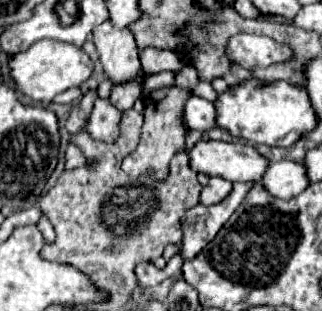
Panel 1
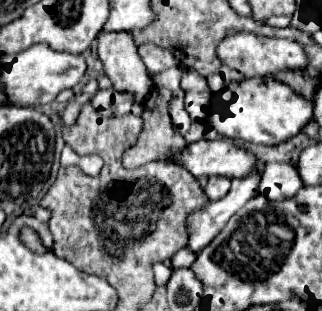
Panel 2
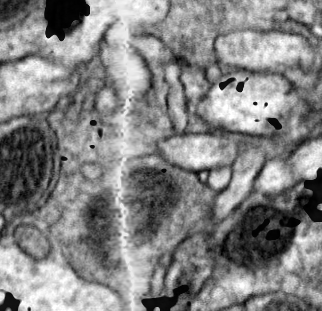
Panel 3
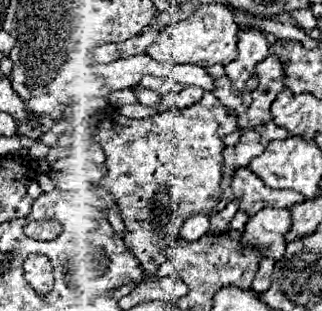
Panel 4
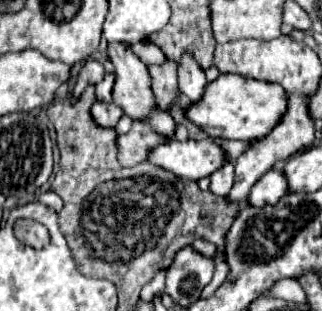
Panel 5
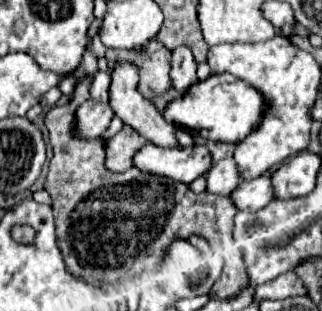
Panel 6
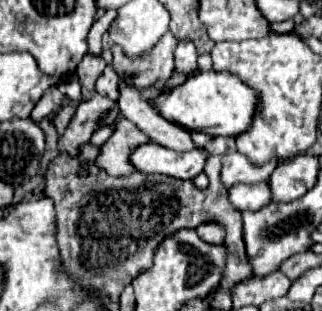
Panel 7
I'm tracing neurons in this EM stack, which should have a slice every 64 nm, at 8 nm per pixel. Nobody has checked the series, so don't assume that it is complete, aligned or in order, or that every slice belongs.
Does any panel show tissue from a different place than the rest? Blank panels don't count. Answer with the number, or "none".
4

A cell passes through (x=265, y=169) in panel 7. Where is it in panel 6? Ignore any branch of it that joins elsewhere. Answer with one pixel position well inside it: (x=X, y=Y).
(x=224, y=178)

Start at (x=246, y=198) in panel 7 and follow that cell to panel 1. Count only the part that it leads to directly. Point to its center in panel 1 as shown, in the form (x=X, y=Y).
(x=286, y=180)

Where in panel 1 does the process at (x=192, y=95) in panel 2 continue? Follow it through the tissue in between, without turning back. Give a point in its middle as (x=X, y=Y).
(x=201, y=116)

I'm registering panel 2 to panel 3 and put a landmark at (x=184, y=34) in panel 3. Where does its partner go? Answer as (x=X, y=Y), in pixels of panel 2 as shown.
(x=184, y=41)

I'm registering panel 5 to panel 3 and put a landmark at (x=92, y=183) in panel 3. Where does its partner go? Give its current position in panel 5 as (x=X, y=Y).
(x=91, y=176)

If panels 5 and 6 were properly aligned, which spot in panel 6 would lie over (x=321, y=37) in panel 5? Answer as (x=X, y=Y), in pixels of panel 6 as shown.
(x=315, y=39)

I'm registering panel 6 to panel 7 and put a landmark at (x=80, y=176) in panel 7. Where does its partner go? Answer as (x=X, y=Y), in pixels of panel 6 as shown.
(x=74, y=178)

